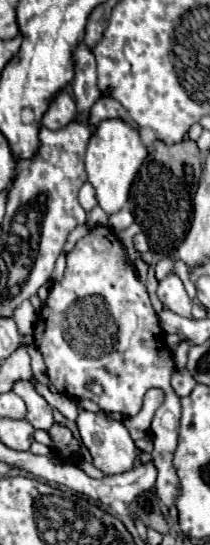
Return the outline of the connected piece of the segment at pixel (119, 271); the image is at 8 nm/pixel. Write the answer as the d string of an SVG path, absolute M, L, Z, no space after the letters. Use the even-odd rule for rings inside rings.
M93 227L83 239L77 241L75 249L67 255L67 269L61 281L57 281L51 287L49 299L45 301L37 323L33 331L33 339L37 349L41 351L45 365L47 365L47 375L55 389L71 399L91 399L95 401L103 411L113 411L121 413L125 417L133 417L139 413L143 405L143 397L149 389L157 387L165 393L163 403L155 411L155 439L153 439L153 461L159 471L155 491L161 497L161 501L171 507L175 505L175 497L179 491L177 475L173 471L173 451L177 447L177 423L181 417L181 405L179 397L169 385L169 379L175 371L173 355L171 349L165 345L165 333L159 325L157 313L151 307L149 293L145 285L137 279L135 269L131 261L125 257L123 247L119 237L109 229L109 227ZM89 379L95 379L97 383L103 385L101 395L93 395L85 383Z

